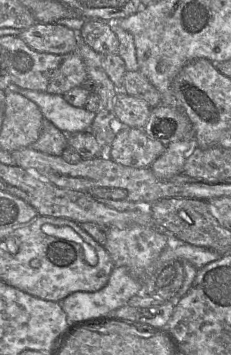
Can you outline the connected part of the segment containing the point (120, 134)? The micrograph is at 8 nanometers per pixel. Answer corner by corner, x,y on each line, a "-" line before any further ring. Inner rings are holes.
119,127
109,148
108,157
121,165
148,168
165,151
166,146
151,139
143,129

